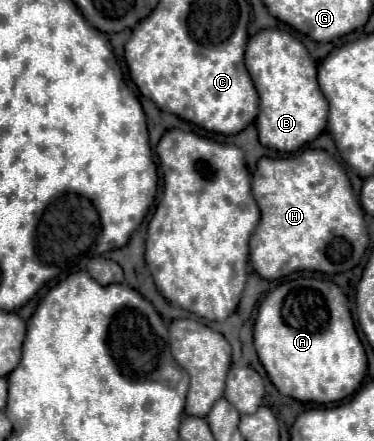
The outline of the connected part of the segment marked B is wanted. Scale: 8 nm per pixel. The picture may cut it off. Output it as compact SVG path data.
M263 29L263 31L255 33L247 43L245 67L259 93L259 115L257 115L255 125L257 125L259 141L265 147L273 147L283 153L293 153L293 151L301 149L305 143L315 141L323 133L323 129L327 125L329 107L327 107L325 95L321 93L321 89L317 85L317 63L311 59L309 51L297 37L293 37L289 31L281 31L281 29Z

